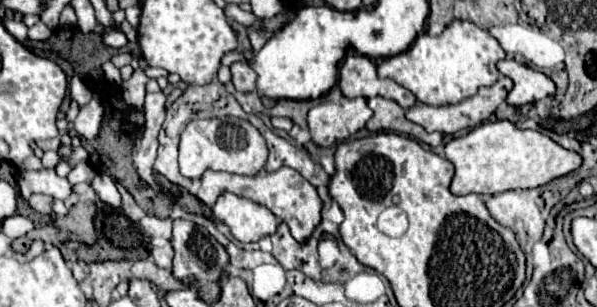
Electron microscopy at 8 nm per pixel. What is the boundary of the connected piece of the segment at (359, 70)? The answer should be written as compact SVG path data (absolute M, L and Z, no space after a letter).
M355 49L347 51L347 57L339 69L339 89L345 97L385 97L399 103L403 109L411 109L417 99L411 91L397 85L391 79L379 79L375 65L359 55Z

